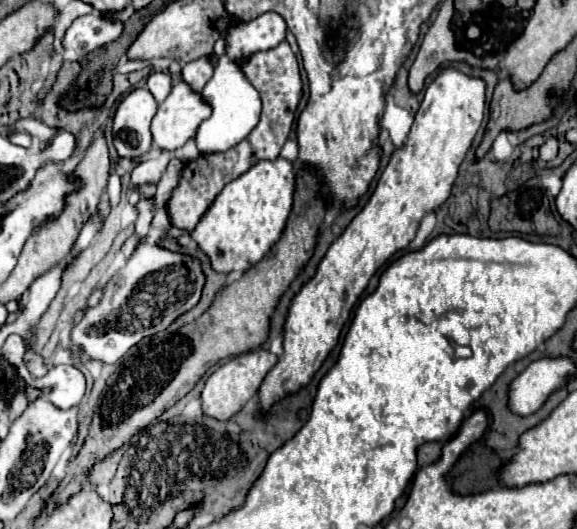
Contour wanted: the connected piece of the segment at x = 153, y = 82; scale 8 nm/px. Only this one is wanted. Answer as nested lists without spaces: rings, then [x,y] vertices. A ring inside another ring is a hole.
[[[153,72],[147,78],[147,88],[153,94],[153,98],[161,104],[167,98],[167,94],[171,92],[171,78],[169,78],[169,74],[167,72]]]

